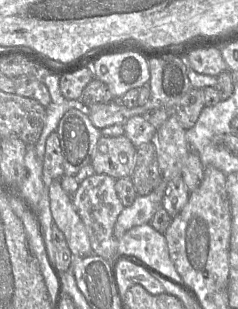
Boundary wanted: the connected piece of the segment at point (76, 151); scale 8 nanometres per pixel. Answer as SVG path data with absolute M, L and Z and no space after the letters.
M70 108L62 116L56 130L63 156L64 176L75 176L78 171L91 164L101 129L95 127L84 108Z

